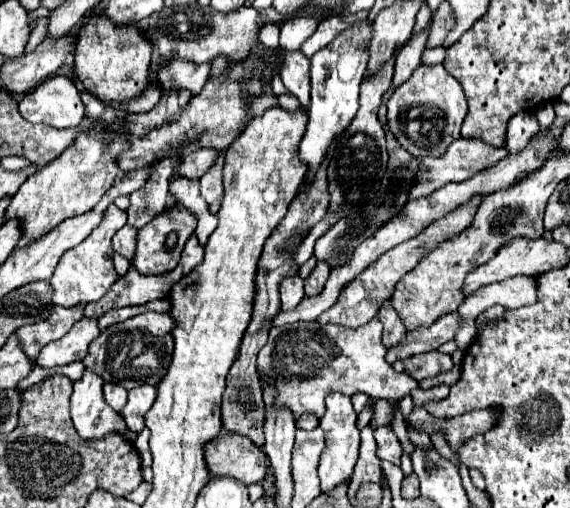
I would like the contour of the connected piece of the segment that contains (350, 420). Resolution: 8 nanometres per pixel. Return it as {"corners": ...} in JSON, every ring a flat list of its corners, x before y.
{"corners":[[328,394,326,396,326,412,320,418,320,428,326,436,326,448,320,456,318,476,322,492,330,492,334,486,346,482,352,476,356,458,358,458,358,446,360,446,360,432,356,428,356,412,352,408,350,396,344,394]]}

